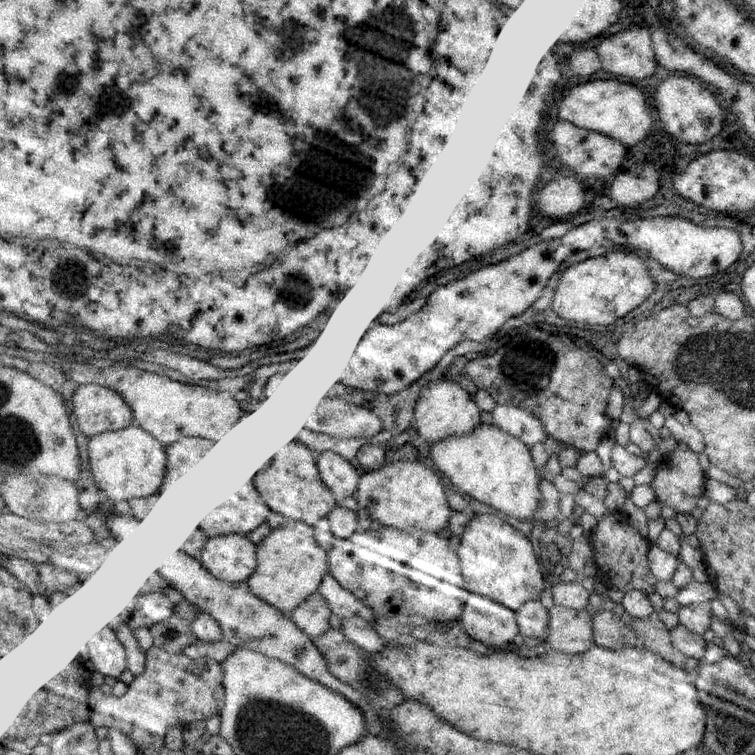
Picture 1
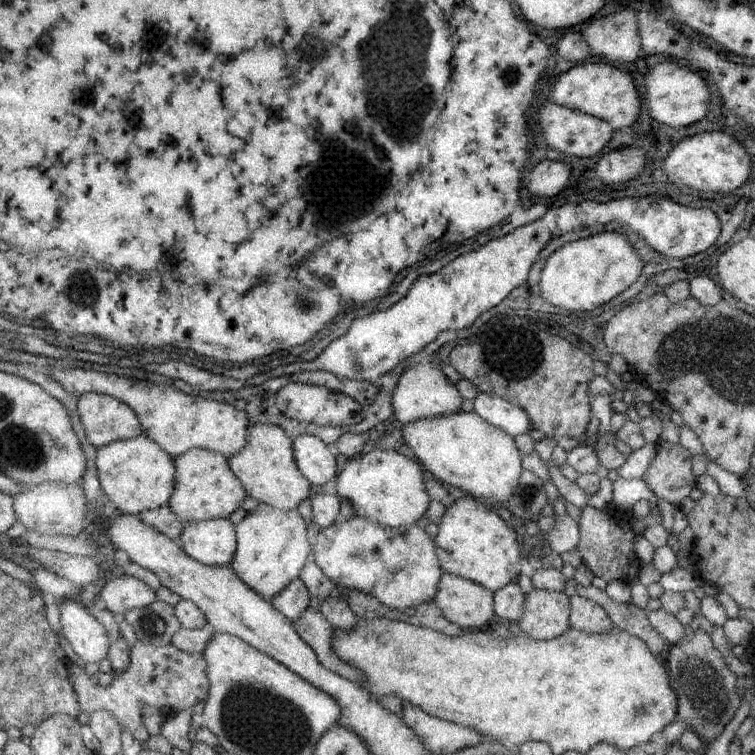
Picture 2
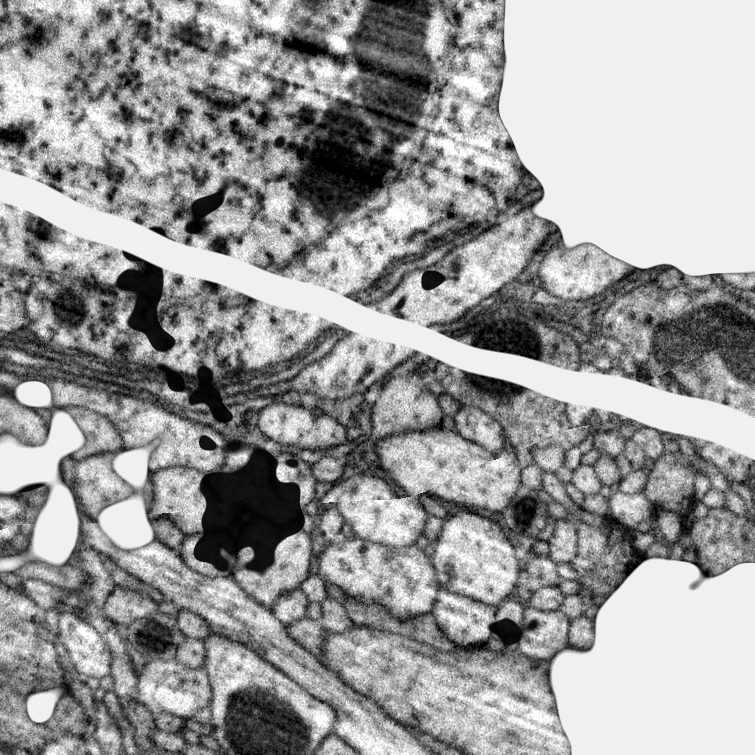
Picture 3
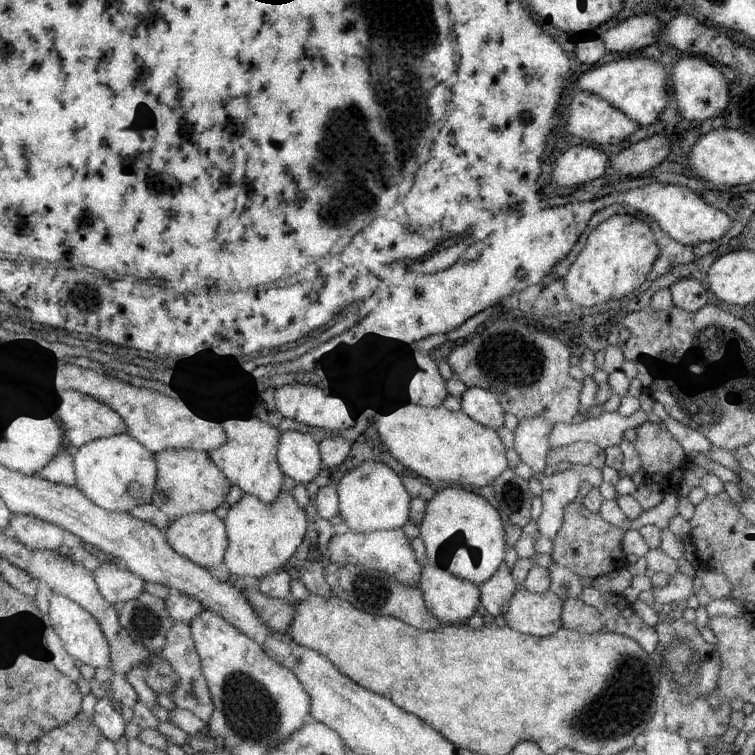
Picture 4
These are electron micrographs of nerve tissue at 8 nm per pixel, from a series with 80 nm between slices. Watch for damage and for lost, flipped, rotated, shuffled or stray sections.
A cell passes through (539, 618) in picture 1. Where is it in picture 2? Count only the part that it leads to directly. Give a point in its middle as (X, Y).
(508, 601)

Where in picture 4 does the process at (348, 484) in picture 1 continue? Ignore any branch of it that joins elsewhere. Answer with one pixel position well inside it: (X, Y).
(299, 456)

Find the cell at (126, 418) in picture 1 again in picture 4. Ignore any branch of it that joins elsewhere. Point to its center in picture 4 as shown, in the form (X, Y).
(81, 419)

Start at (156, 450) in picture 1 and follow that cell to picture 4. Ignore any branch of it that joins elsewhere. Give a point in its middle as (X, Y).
(117, 474)

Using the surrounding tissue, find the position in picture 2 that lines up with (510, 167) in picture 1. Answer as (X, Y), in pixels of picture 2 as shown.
(491, 152)

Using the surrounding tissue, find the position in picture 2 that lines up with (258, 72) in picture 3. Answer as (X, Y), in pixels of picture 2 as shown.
(265, 78)

